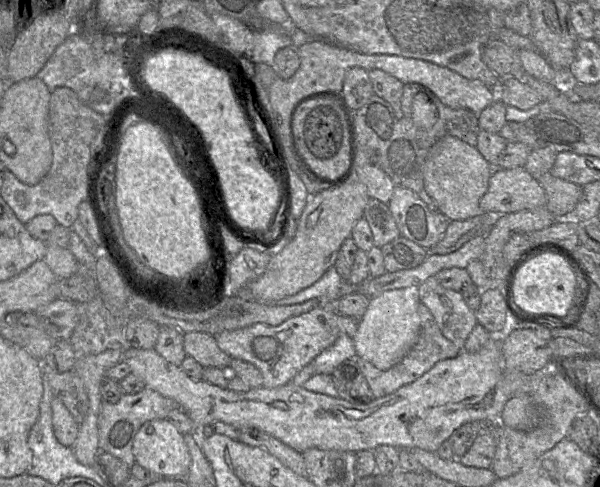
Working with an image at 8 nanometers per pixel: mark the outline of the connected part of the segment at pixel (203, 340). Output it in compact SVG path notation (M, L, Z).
M205 332L184 333L184 350L187 356L194 358L205 367L217 367L229 370L232 358L217 345L213 335Z

